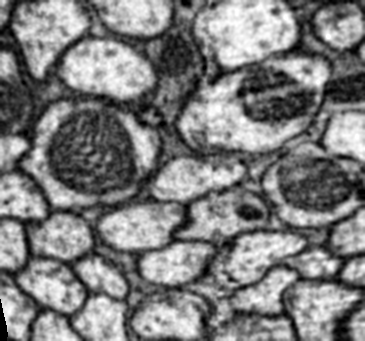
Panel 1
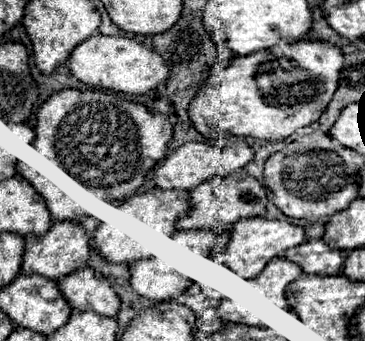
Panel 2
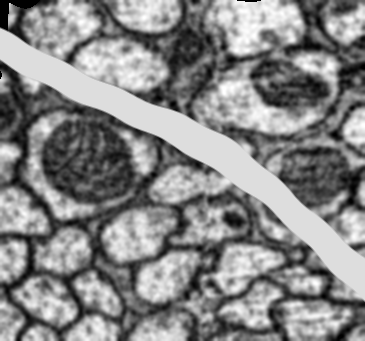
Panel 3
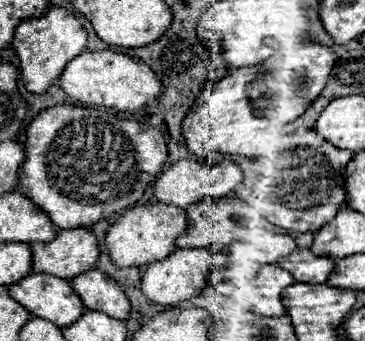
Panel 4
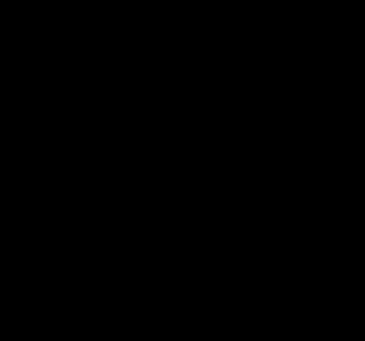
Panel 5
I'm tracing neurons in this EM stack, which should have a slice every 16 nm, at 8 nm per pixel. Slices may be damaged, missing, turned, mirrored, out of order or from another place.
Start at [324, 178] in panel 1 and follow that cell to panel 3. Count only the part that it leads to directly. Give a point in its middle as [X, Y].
[311, 182]

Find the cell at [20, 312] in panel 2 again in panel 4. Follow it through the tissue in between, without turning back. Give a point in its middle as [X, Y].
[46, 296]

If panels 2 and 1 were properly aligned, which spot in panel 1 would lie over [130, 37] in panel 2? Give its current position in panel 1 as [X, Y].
[122, 39]

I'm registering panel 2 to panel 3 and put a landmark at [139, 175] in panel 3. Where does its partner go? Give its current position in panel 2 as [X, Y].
[150, 158]

